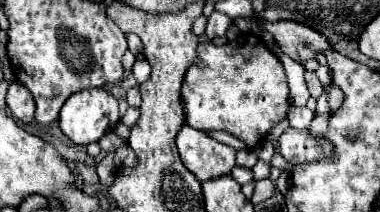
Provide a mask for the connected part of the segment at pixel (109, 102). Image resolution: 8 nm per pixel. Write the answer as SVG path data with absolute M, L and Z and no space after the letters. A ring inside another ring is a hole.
M86 89L84 93L74 93L64 103L64 109L60 109L58 125L60 125L62 133L74 145L90 145L94 141L100 141L100 137L106 135L118 119L120 119L118 101L108 91L104 91L104 89Z

